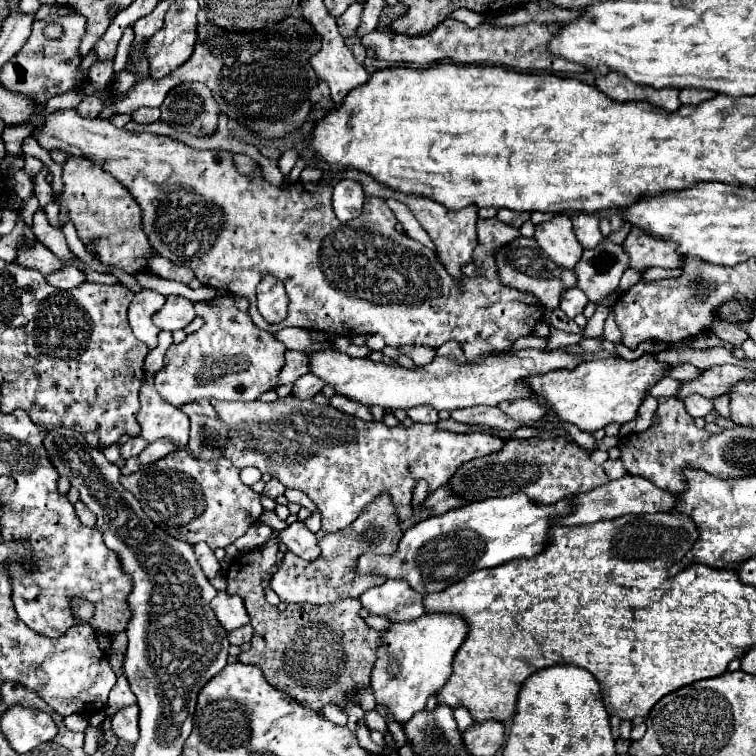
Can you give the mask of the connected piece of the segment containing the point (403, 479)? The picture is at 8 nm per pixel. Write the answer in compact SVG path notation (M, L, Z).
M293 396L277 398L275 402L269 404L221 402L221 400L211 402L217 408L217 416L221 416L221 420L225 420L225 424L229 424L229 430L233 432L233 442L229 442L229 448L225 448L225 458L239 470L255 466L261 472L267 472L279 482L283 482L287 488L303 490L321 510L323 516L321 528L325 532L349 526L375 498L379 498L385 492L389 494L395 512L403 522L411 516L413 490L419 480L425 480L429 484L429 492L435 492L449 480L449 476L453 476L453 472L463 462L473 460L477 456L487 456L503 446L501 438L491 436L487 432L455 434L439 430L435 424L413 424L411 428L397 424L393 428L387 428L383 422L363 422L349 414L337 412L331 406L313 404L309 408L309 400L297 400Z

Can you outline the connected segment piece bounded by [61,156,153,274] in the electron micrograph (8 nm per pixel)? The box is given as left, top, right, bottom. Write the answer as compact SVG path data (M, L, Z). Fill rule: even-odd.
M83 156L67 158L63 164L63 182L61 224L73 220L77 234L85 244L95 240L95 250L103 264L123 268L129 274L137 272L137 268L143 270L145 258L153 254L153 248L141 230L141 210L133 196L113 176L109 176L109 172Z

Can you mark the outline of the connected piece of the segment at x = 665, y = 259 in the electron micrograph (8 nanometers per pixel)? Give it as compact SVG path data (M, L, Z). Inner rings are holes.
M633 228L625 242L623 250L629 256L629 268L637 272L645 272L653 266L659 268L679 268L681 266L681 256L675 250L677 246L669 240L657 240L639 228Z

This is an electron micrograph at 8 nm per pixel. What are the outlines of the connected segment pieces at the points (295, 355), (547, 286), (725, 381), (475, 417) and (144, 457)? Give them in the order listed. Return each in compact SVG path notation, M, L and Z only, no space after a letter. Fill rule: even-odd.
M287 350L285 364L279 370L279 384L275 388L283 386L283 384L293 384L299 376L303 376L307 372L309 372L309 368L305 368L305 354L297 352L297 350Z
M519 236L513 242L501 246L499 250L495 250L493 256L495 256L495 262L497 262L497 274L499 274L501 284L517 288L521 292L533 294L549 310L555 310L559 306L561 292L575 286L575 282L577 282L573 270L565 270L565 268L553 264L545 256L545 252L541 252L541 248L537 248L537 242L533 238Z
M731 364L713 366L707 370L701 370L701 374L695 380L681 382L677 398L685 400L691 394L701 394L705 398L717 398L721 394L727 394L729 388L743 378L753 380L753 372L741 366L731 366Z
M473 406L473 408L463 408L463 410L453 410L451 418L455 422L463 424L479 424L479 426L491 426L491 428L501 428L501 430L515 430L521 428L515 420L509 420L497 406Z
M157 440L153 444L149 444L137 458L141 462L141 466L147 466L147 464L153 464L161 458L165 458L169 452L173 452L173 444L169 444L169 440Z

